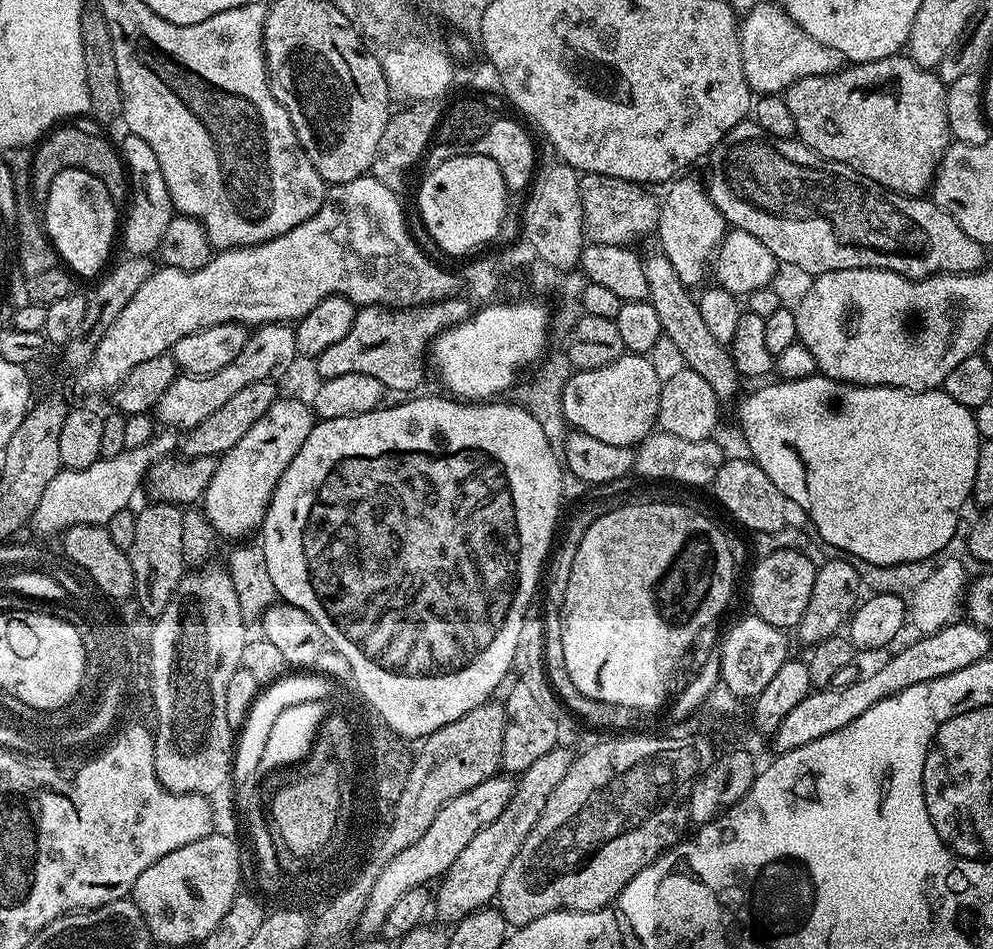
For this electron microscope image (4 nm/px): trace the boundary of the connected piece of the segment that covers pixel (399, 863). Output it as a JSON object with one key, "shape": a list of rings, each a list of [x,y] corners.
{"shape":[[[495,774],[437,807],[429,828],[417,835],[412,846],[397,851],[393,859],[377,874],[379,884],[372,894],[374,899],[368,905],[364,922],[358,926],[361,933],[379,933],[383,929],[386,914],[390,912],[390,906],[394,906],[394,902],[398,902],[402,894],[406,894],[412,888],[427,885],[427,880],[435,881],[450,870],[454,858],[458,858],[458,854],[462,854],[462,850],[470,846],[470,838],[474,838],[474,834],[490,826],[490,822],[494,822],[498,814],[506,810],[514,791],[513,781],[507,779],[511,780],[507,775]]]}

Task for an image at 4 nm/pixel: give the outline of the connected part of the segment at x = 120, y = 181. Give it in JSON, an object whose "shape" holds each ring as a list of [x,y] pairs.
{"shape":[[[60,126],[47,133],[35,145],[36,156],[31,157],[32,170],[30,179],[32,179],[32,192],[37,196],[40,202],[48,199],[50,186],[62,170],[77,168],[86,170],[94,174],[106,186],[106,190],[111,194],[113,200],[123,201],[130,192],[130,177],[128,169],[124,163],[123,155],[108,140],[103,140],[100,136],[95,136],[92,132],[87,132],[84,128],[68,128],[72,126]]]}

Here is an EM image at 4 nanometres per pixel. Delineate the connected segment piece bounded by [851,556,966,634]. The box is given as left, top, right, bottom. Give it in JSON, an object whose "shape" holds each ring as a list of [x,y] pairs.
{"shape":[[[857,556],[851,557],[854,570],[861,585],[869,593],[885,592],[902,598],[907,619],[917,628],[917,633],[927,634],[942,630],[957,619],[956,611],[961,611],[962,597],[966,592],[964,568],[956,560],[933,558],[915,560],[905,564],[871,564]]]}

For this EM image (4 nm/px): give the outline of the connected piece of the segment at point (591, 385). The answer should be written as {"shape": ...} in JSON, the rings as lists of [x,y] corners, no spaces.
{"shape":[[[621,354],[614,362],[597,368],[581,368],[564,380],[561,390],[561,414],[569,429],[590,434],[598,442],[610,442],[610,446],[636,446],[653,431],[656,424],[656,407],[660,401],[662,376],[644,354]]]}

